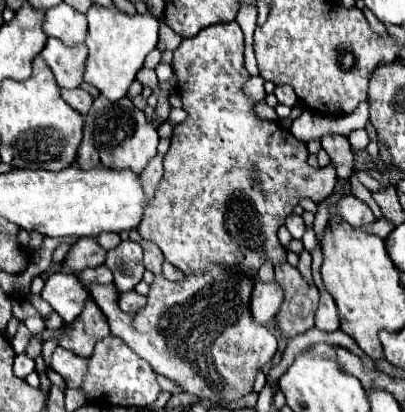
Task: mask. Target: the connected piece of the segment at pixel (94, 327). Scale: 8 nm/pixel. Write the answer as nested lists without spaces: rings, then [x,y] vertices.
[[[89,297],[83,307],[83,313],[73,323],[63,329],[45,328],[39,335],[43,340],[57,339],[63,349],[69,349],[83,357],[91,357],[95,343],[109,335],[109,325],[107,317],[103,317],[103,311]]]

